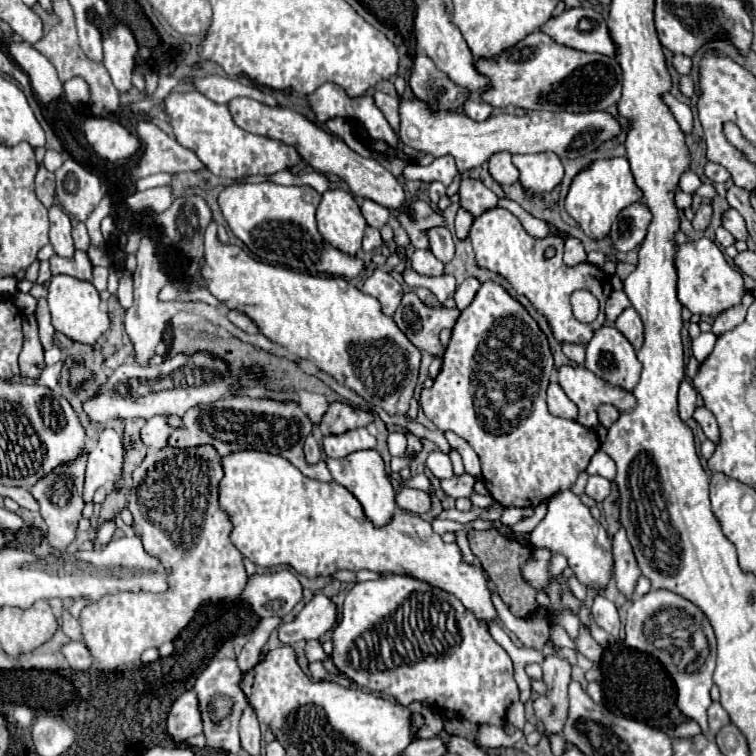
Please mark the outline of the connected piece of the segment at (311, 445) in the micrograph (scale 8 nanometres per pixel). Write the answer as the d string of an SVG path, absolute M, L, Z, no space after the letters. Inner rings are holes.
M313 433L305 439L305 457L309 463L321 461L321 451L319 451L319 445L317 445L317 439L313 437Z

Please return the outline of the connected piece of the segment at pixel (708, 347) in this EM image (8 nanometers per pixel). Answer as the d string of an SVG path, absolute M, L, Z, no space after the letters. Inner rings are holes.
M701 333L695 341L693 341L693 355L695 355L695 359L699 361L699 363L703 363L707 357L709 357L709 353L713 351L713 345L715 345L715 335L713 333Z

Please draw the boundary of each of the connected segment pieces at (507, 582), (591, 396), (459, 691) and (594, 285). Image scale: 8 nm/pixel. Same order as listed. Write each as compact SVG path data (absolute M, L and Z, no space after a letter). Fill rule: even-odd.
M469 531L467 533L467 539L469 539L469 545L471 545L471 551L475 553L475 557L479 559L481 567L485 569L485 573L489 575L491 583L495 585L497 593L501 595L501 599L507 603L507 607L511 609L511 613L515 617L527 617L527 615L533 615L531 611L535 609L537 611L537 601L535 601L535 587L531 587L523 575L521 575L521 569L523 565L529 561L529 555L531 555L531 547L525 543L525 541L515 541L515 539L507 539L503 535L499 535L497 531Z
M561 365L555 369L557 383L565 391L565 395L579 407L579 423L597 429L597 407L601 403L611 403L619 411L629 411L635 405L633 393L625 393L621 389L613 389L613 385L605 385L595 373L589 373L583 365Z
M383 575L377 581L357 583L343 601L341 621L333 629L333 665L359 687L393 697L399 705L413 701L435 707L439 713L455 711L463 719L481 725L503 727L509 707L519 701L513 679L513 661L491 637L487 627L451 593L405 575Z
M501 207L485 211L481 217L477 217L473 221L473 227L471 227L471 245L475 251L475 265L489 269L493 273L499 273L501 277L505 277L511 283L511 287L515 289L517 295L525 295L533 303L533 307L543 317L547 317L553 337L559 343L569 341L569 343L587 345L591 341L591 337L595 335L595 331L605 325L603 309L605 309L605 301L611 295L611 277L591 263L579 263L575 267L565 265L563 243L565 241L561 237L553 237L553 235L543 237L543 239L531 237L521 227L519 219ZM551 245L557 247L557 255L553 259L543 259L543 251ZM575 289L587 289L599 299L601 311L593 323L581 323L573 317L569 297Z

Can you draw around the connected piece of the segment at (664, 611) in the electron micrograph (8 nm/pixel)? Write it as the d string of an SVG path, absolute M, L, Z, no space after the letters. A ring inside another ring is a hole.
M661 589L661 591L649 591L647 595L643 595L643 597L637 597L637 599L633 599L633 601L631 601L631 607L629 607L629 611L627 611L627 623L625 623L625 631L627 631L627 637L625 637L625 645L627 645L627 647L633 647L633 649L639 649L639 651L645 651L645 653L651 653L651 655L655 655L657 659L661 659L661 661L665 663L665 669L669 671L669 675L673 677L673 681L675 681L675 687L677 687L677 707L679 707L679 709L681 709L681 711L683 711L683 713L685 713L687 717L695 719L695 721L697 721L697 723L701 725L701 731L703 731L703 734L707 735L708 734L707 709L709 709L709 705L711 705L711 697L709 697L709 689L711 689L711 685L713 685L713 669L715 669L715 647L717 647L717 645L715 645L715 635L713 635L713 627L711 627L709 619L707 619L707 617L705 617L705 615L703 615L703 613L701 613L701 611L699 611L699 609L697 609L697 607L695 607L695 605L693 605L691 601L683 599L683 597L681 597L681 595L677 595L677 593L671 593L671 591L665 591L665 589ZM699 631L703 631L703 649L697 649L697 647L695 647L695 637L691 637L691 635L695 635L695 633L699 633ZM701 651L705 653L705 663L703 663L703 661L699 661L699 657L701 657Z

